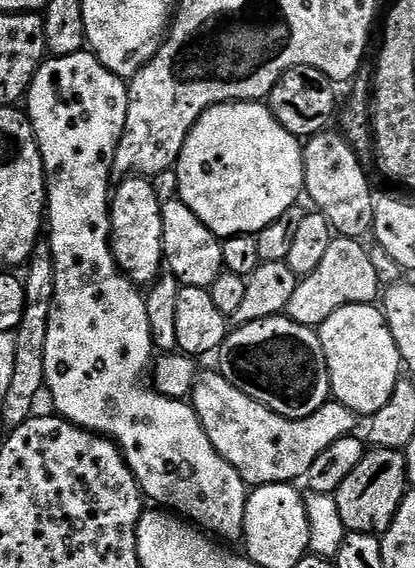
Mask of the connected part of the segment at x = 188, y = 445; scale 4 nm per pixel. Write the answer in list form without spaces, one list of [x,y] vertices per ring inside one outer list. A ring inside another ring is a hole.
[[[83,50],[77,52],[76,54],[68,54],[67,56],[56,56],[47,59],[44,63],[38,67],[38,72],[34,76],[34,81],[30,83],[30,91],[24,100],[24,108],[28,113],[30,118],[30,124],[34,128],[34,133],[36,134],[36,142],[38,143],[38,149],[42,155],[42,165],[46,171],[46,211],[48,213],[48,241],[51,248],[51,254],[54,257],[55,266],[55,296],[53,302],[53,308],[50,314],[50,321],[48,322],[48,336],[47,336],[47,348],[44,354],[44,374],[46,375],[45,380],[45,391],[50,392],[50,400],[54,403],[53,411],[57,415],[61,416],[63,420],[69,420],[71,424],[78,425],[79,428],[87,428],[89,432],[97,432],[100,436],[105,436],[108,440],[113,440],[117,444],[118,449],[122,451],[123,458],[126,459],[126,465],[132,470],[132,474],[136,478],[136,482],[142,487],[143,497],[147,501],[155,500],[155,505],[161,506],[163,509],[169,510],[187,520],[191,524],[205,530],[211,537],[217,538],[222,542],[230,542],[226,540],[236,540],[236,542],[242,540],[242,527],[244,526],[244,510],[246,509],[246,497],[248,495],[248,485],[242,481],[240,474],[236,474],[236,470],[232,470],[232,466],[228,466],[228,462],[224,462],[224,458],[220,458],[220,454],[216,450],[216,446],[212,446],[212,442],[208,442],[208,434],[204,434],[204,426],[200,422],[200,418],[194,412],[193,407],[186,400],[173,400],[168,398],[164,394],[157,392],[149,383],[142,384],[142,379],[147,379],[148,373],[152,368],[152,361],[156,356],[156,349],[154,343],[152,342],[152,326],[148,326],[148,310],[146,309],[146,297],[135,285],[130,283],[130,279],[127,276],[122,275],[122,271],[116,266],[112,266],[112,257],[110,254],[110,202],[112,199],[112,169],[114,166],[114,149],[118,147],[120,138],[124,134],[126,129],[126,119],[128,118],[128,84],[123,77],[112,74],[106,67],[94,57],[93,52],[89,50]]]

